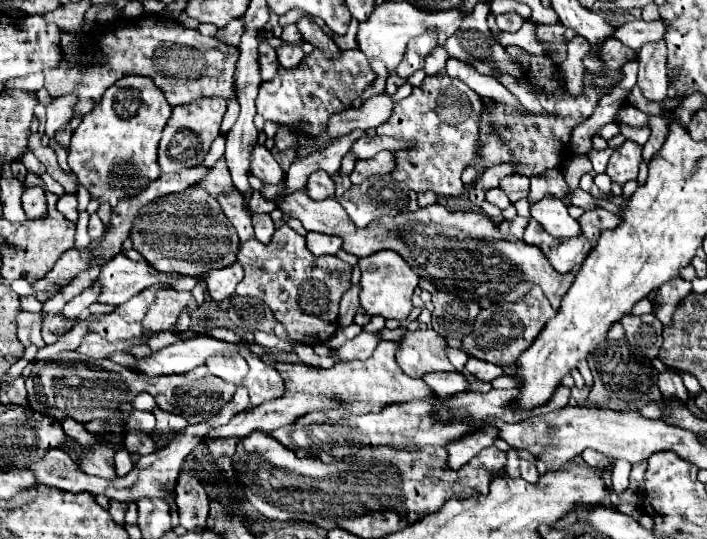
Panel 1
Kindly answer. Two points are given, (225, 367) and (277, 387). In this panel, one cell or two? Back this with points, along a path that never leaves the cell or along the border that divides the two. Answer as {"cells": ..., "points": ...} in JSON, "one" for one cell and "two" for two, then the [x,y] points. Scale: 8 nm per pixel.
{"cells":"two","points":[[243,385],[243,382],[246,380],[247,374],[249,373],[249,365],[245,360],[245,355]]}

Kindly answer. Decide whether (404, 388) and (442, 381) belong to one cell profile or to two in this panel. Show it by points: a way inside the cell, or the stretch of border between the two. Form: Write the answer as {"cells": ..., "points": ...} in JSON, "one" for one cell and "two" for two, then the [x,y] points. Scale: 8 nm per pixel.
{"cells":"two","points":[[421,379],[432,390],[432,395],[435,397],[435,399]]}

